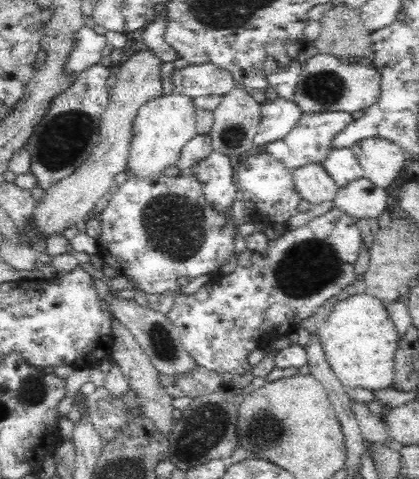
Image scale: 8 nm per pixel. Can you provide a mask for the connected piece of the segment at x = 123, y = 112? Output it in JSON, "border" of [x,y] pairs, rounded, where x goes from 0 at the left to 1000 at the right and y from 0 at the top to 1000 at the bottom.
{"border":[[[358,102],[337,104],[320,115],[313,115],[303,127],[289,129],[279,138],[284,150],[279,154],[279,171],[263,186],[265,203],[255,221],[255,228],[243,236],[241,265],[236,273],[239,296],[217,324],[193,342],[169,365],[146,374],[131,386],[124,386],[112,399],[107,399],[103,411],[86,424],[84,441],[79,441],[79,457],[74,468],[84,472],[84,480],[93,489],[103,489],[107,499],[131,491],[134,486],[148,489],[155,478],[169,474],[212,455],[222,430],[246,411],[258,407],[272,395],[272,374],[279,361],[298,357],[301,336],[305,330],[308,307],[315,290],[315,261],[322,253],[322,242],[332,232],[332,225],[356,211],[356,207],[370,207],[387,196],[387,161],[384,161],[384,136],[389,127],[379,119],[365,113]]]}

